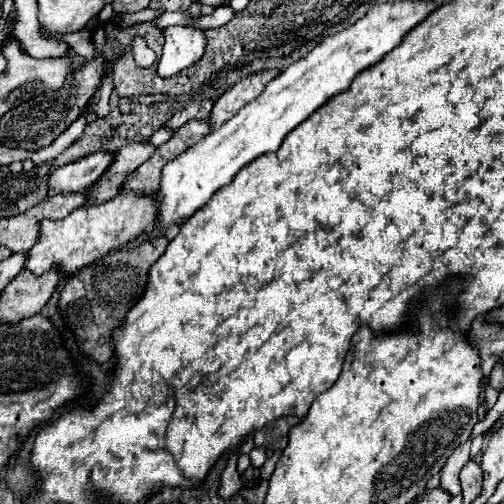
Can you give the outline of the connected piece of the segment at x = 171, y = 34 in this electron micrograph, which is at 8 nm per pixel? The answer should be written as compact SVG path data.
M166 27L164 53L158 63L158 75L172 77L202 59L206 51L206 35L194 27Z

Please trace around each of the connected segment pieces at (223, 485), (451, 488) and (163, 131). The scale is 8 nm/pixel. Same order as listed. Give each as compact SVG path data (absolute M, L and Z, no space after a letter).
M232 455L232 457L228 459L228 465L226 465L222 477L220 477L220 495L228 499L228 497L232 497L240 487L242 487L242 477L240 477L238 471L236 471L236 455Z
M464 441L464 445L458 445L458 449L450 455L450 459L446 461L446 465L440 471L440 487L446 489L450 495L458 495L460 493L460 469L464 467L464 463L470 459L470 441Z
M161 127L160 129L153 133L148 142L155 146L160 146L167 142L168 139L170 139L173 134L174 130L168 129L166 127Z

